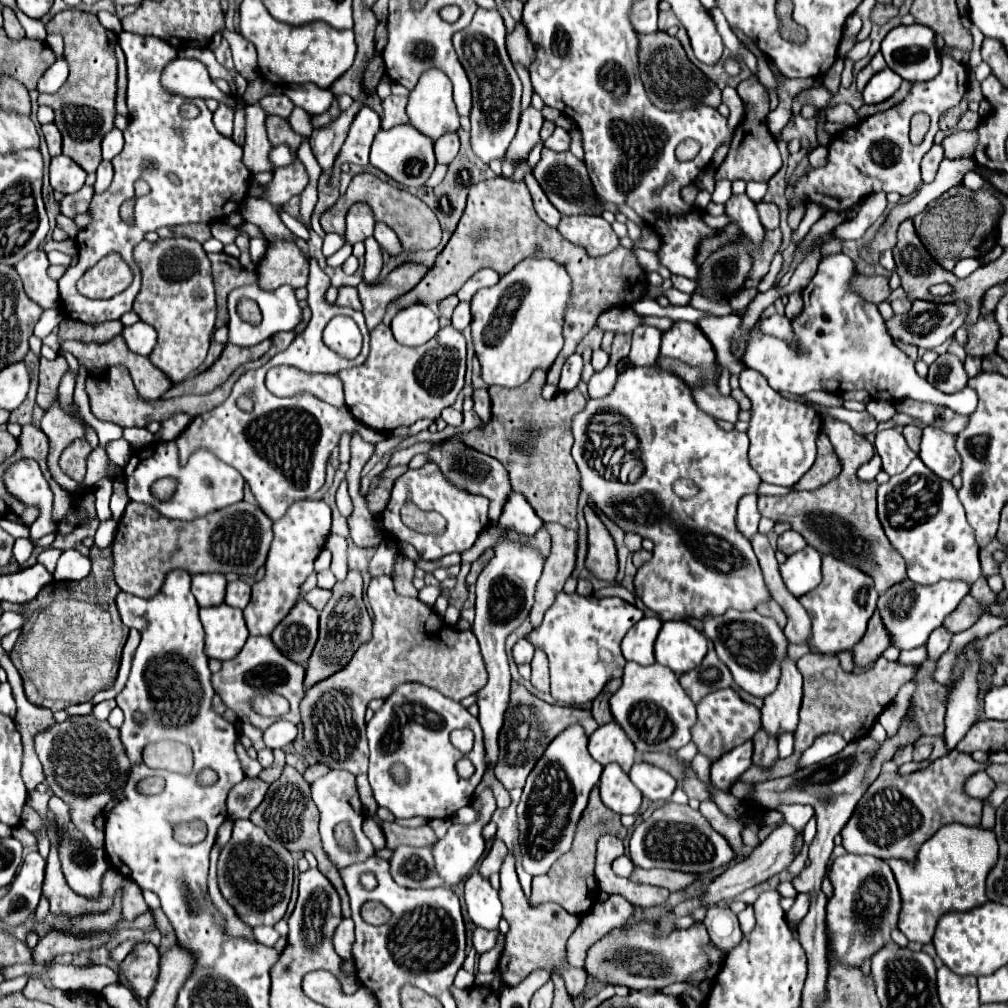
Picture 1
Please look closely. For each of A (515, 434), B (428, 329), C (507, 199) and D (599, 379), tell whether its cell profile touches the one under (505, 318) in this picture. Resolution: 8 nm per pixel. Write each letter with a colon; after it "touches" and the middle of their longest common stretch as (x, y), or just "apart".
A: touches (521, 383)
B: apart
C: touches (568, 275)
D: apart

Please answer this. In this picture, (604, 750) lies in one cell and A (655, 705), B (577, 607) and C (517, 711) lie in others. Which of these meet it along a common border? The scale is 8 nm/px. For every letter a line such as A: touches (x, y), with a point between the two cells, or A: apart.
A: touches (626, 735)
B: apart
C: touches (594, 730)

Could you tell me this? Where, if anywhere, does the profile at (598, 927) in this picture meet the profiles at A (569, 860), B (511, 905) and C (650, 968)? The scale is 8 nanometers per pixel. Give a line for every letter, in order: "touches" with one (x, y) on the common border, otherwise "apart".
A: touches (588, 910)
B: touches (566, 948)
C: touches (597, 941)

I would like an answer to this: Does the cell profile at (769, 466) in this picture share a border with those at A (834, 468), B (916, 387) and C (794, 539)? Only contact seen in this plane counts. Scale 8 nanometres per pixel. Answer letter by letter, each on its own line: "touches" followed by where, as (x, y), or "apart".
A: touches (814, 460)
B: touches (764, 377)
C: apart

